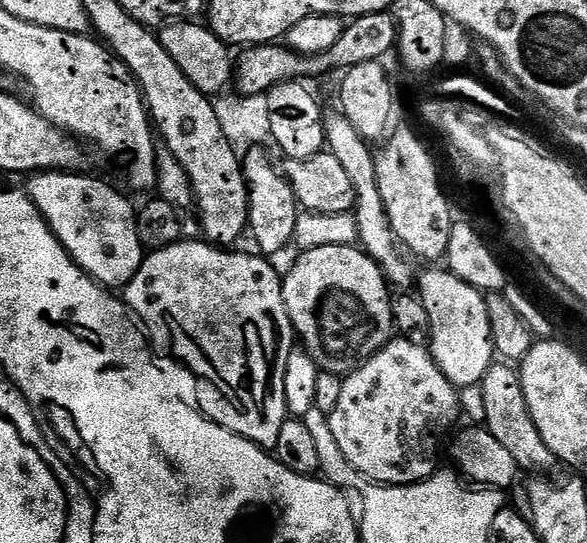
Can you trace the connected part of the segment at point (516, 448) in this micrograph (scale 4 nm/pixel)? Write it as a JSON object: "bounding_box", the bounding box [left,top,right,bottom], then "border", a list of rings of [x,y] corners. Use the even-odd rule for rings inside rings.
{"bounding_box":[479,363,558,475],"border":[[[494,363],[486,371],[486,375],[480,380],[479,387],[482,391],[483,402],[486,405],[486,419],[484,425],[510,455],[514,455],[516,464],[521,470],[533,469],[536,475],[552,475],[558,462],[554,451],[546,447],[542,435],[538,435],[538,427],[526,407],[526,395],[522,391],[520,374],[511,364]]]}

